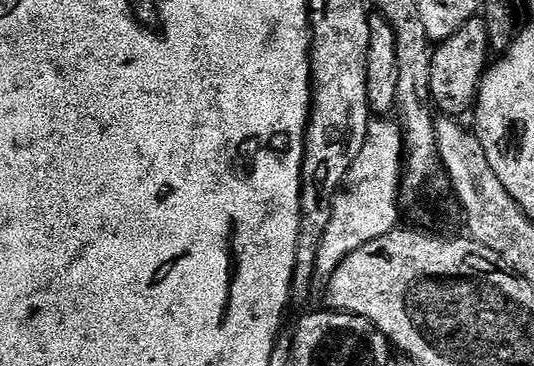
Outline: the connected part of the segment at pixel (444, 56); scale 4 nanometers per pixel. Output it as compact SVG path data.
M472 18L456 30L448 40L442 41L431 53L430 103L442 115L463 118L467 111L476 107L479 99L479 83L489 67L489 49L486 26L482 19Z

